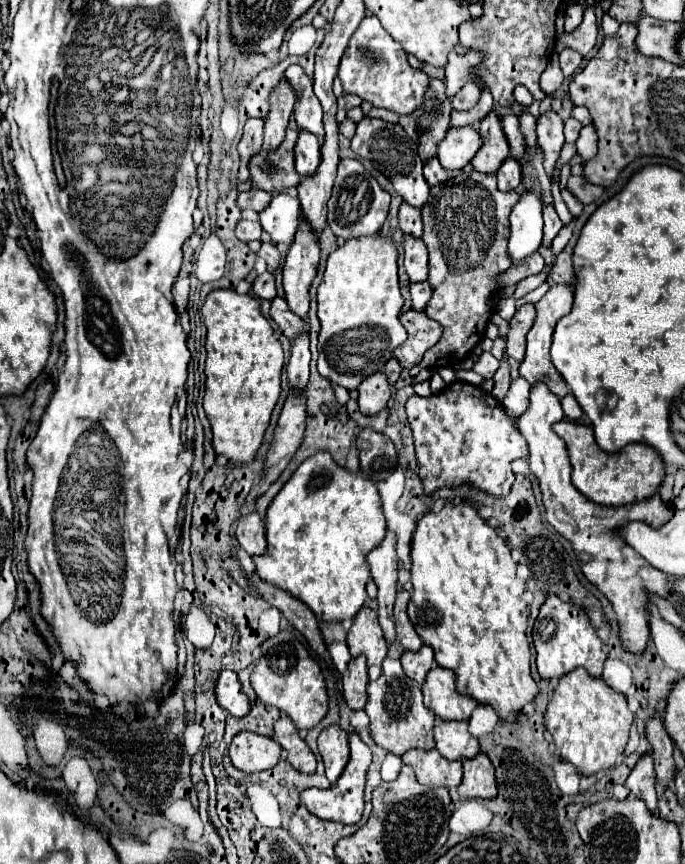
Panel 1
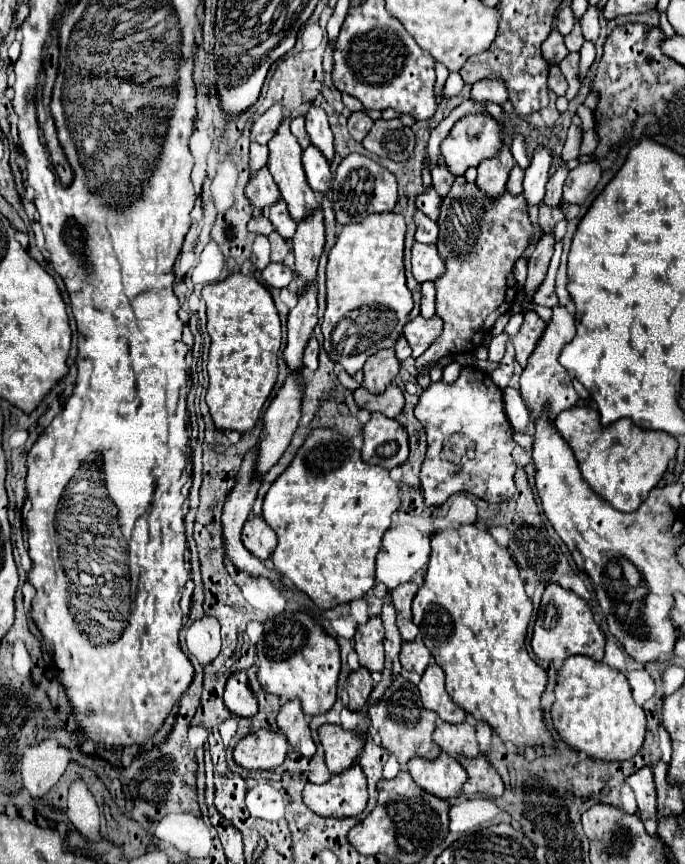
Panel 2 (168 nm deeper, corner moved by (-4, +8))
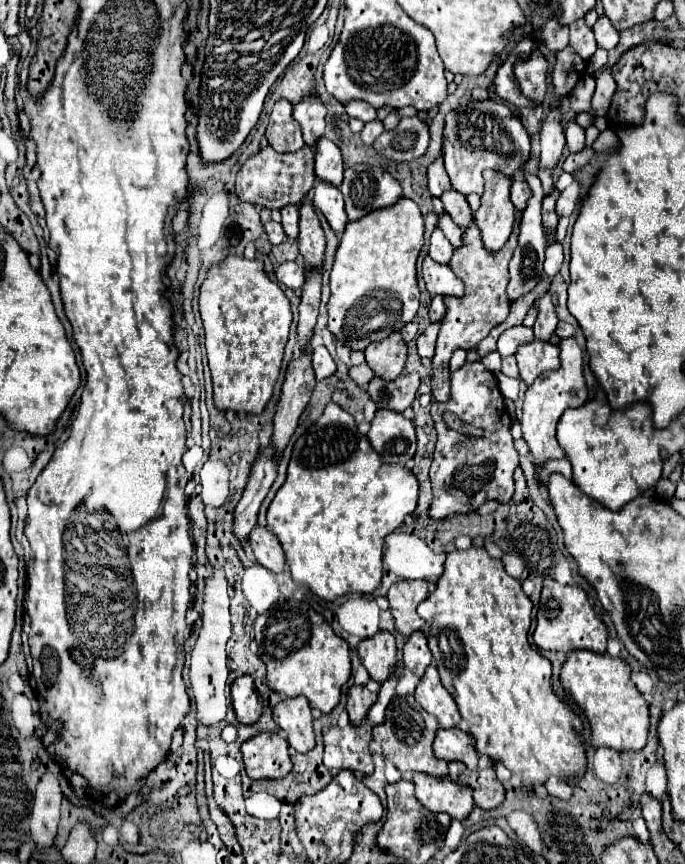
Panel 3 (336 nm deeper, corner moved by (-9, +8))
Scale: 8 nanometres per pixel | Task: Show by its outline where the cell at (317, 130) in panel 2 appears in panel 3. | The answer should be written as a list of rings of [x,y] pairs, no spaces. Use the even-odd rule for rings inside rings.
[[[321,136],[315,144],[315,174],[325,180],[331,182],[335,186],[341,184],[343,180],[343,158],[341,158],[341,150],[335,142],[331,142],[329,138]]]

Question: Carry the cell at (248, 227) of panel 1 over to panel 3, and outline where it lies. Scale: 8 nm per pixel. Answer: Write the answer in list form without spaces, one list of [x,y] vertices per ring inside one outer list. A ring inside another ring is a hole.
[[[271,220],[271,222],[263,224],[263,228],[265,228],[265,232],[267,232],[267,236],[269,236],[271,244],[281,244],[281,242],[287,238],[279,222],[273,222],[273,220]]]

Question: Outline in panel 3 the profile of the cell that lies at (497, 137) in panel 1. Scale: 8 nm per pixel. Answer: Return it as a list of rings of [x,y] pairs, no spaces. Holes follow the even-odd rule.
[[[487,170],[483,172],[485,192],[481,196],[481,206],[475,212],[475,222],[481,228],[483,244],[487,250],[499,250],[511,236],[511,226],[515,222],[515,206],[509,200],[511,176]]]

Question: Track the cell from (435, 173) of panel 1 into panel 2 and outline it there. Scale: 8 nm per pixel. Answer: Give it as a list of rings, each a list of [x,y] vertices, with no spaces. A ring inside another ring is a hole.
[[[440,164],[438,168],[434,168],[434,172],[432,172],[432,186],[434,186],[434,190],[442,198],[448,194],[452,182],[454,182],[454,176],[450,172],[446,172],[446,166],[444,164]]]

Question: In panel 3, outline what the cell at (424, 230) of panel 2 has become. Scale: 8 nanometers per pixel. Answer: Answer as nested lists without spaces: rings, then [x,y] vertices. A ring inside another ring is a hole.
[[[439,228],[433,230],[431,234],[431,244],[429,244],[429,256],[439,262],[439,264],[447,264],[449,258],[453,254],[453,248],[451,248],[451,242],[443,236],[443,232]]]

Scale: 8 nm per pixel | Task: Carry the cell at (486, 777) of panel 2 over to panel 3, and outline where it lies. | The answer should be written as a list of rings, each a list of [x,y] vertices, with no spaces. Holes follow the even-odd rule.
[[[455,760],[455,762],[449,762],[449,776],[459,784],[471,786],[475,804],[485,810],[497,808],[505,798],[505,788],[495,778],[495,770],[491,766],[483,770],[469,770],[465,764],[459,764]]]

